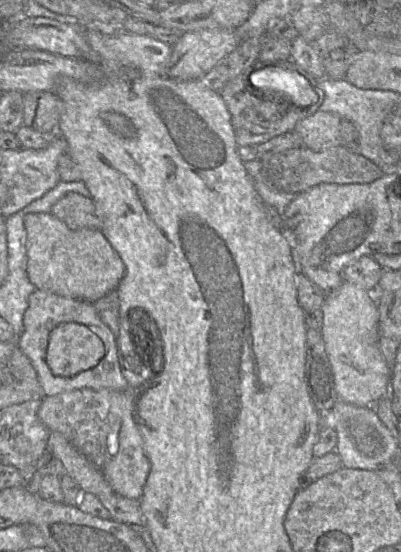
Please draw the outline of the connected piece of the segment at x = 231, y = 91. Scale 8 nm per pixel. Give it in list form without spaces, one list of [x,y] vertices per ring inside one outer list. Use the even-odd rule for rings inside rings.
[[[257,60],[249,69],[228,82],[220,91],[228,111],[231,115],[231,123],[235,133],[235,139],[240,149],[250,148],[265,143],[273,137],[293,131],[295,125],[302,119],[315,113],[323,103],[324,92],[318,86],[319,80],[313,78],[310,74],[297,66],[297,73],[306,78],[306,87],[311,89],[311,104],[306,107],[299,107],[288,101],[287,98],[276,98],[267,91],[271,86],[280,88],[278,84],[267,84],[267,89],[260,86],[265,78],[252,78],[255,70],[265,66],[275,64],[274,62],[262,62]]]

